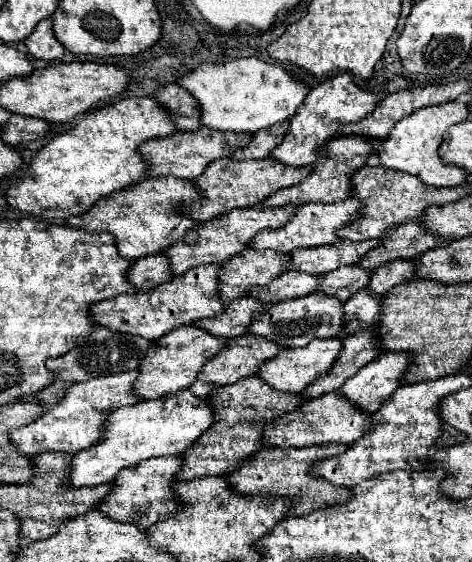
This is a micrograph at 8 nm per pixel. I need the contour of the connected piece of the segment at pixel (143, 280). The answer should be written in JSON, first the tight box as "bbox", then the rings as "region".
{"bbox":[128,253,176,291],"region":[[[164,253],[134,261],[128,271],[128,279],[138,291],[152,291],[156,285],[162,285],[174,277],[176,275],[172,273],[172,265]]]}

